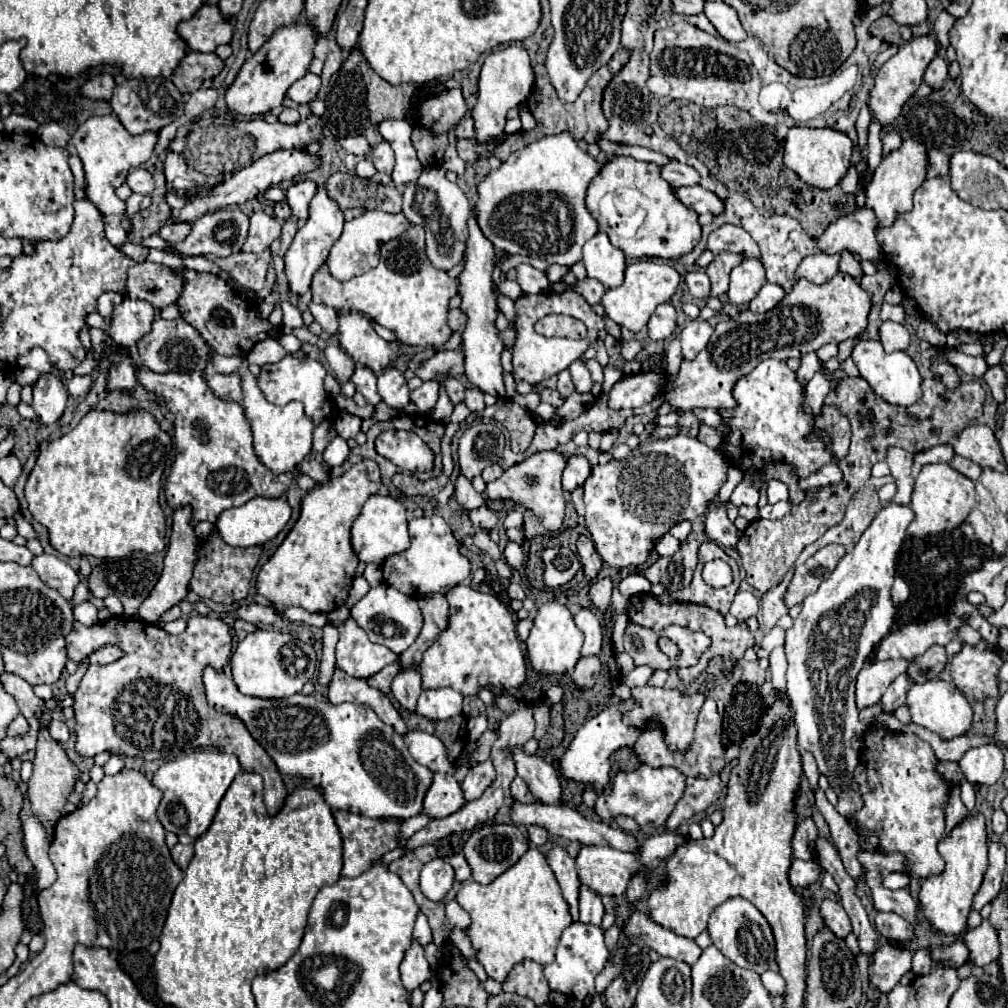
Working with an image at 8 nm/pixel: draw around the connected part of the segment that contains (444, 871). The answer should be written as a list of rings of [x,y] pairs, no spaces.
[[[442,858],[430,860],[428,864],[424,864],[420,872],[420,890],[428,900],[434,902],[446,896],[446,892],[452,888],[452,882],[454,882],[454,870]]]

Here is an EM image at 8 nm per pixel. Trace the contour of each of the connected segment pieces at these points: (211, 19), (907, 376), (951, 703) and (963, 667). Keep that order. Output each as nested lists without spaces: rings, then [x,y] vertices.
[[[202,6],[194,18],[178,24],[178,36],[194,52],[214,52],[232,38],[232,22],[226,22],[218,6]]]
[[[858,340],[856,346],[852,348],[850,358],[858,366],[860,376],[886,402],[896,404],[896,406],[910,406],[910,404],[914,404],[920,398],[920,394],[922,394],[922,390],[920,390],[922,378],[918,374],[918,368],[916,368],[914,360],[906,352],[892,352],[892,354],[888,354],[888,352],[884,352],[882,344],[876,342],[876,340]]]
[[[928,680],[924,684],[914,684],[910,688],[910,692],[908,692],[906,706],[910,710],[912,724],[922,726],[922,728],[938,734],[942,740],[952,740],[952,738],[964,736],[972,728],[972,718],[974,718],[972,704],[950,682],[944,682],[944,680]]]
[[[982,640],[976,648],[974,646],[964,646],[950,662],[950,676],[956,682],[956,686],[970,698],[970,700],[978,700],[982,702],[988,696],[996,696],[998,694],[998,670],[1004,662],[1000,660],[1000,656],[992,650],[986,650],[986,642]]]

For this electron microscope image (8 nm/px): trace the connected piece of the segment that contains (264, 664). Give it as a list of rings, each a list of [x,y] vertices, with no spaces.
[[[256,630],[246,634],[230,658],[232,676],[242,694],[256,698],[288,698],[302,690],[316,672],[316,652],[312,644],[306,644],[286,632]]]

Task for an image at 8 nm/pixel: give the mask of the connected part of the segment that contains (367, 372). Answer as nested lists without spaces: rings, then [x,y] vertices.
[[[356,366],[356,372],[352,374],[352,382],[356,386],[356,392],[360,392],[370,404],[378,404],[382,398],[376,390],[376,374],[370,368],[364,366]]]

